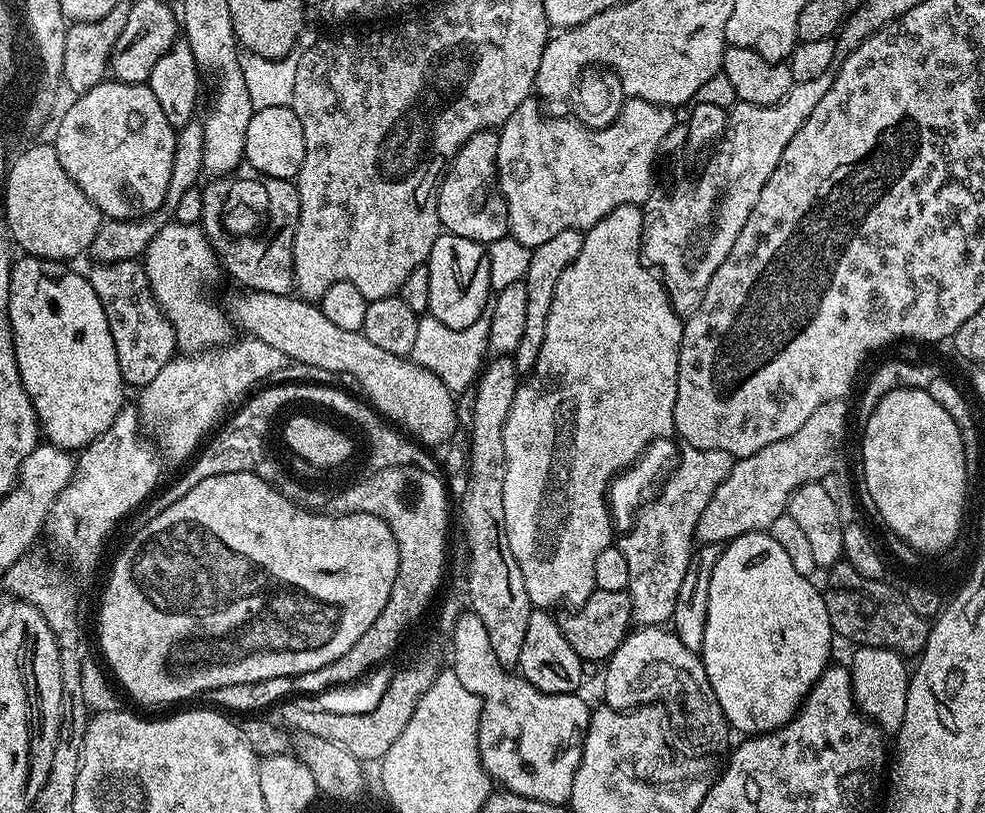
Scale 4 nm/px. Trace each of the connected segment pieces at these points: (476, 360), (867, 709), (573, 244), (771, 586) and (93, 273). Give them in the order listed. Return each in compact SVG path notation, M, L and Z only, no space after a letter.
M423 315L418 324L410 358L416 364L428 368L454 394L460 394L468 386L477 381L488 354L489 320L487 315L480 316L477 322L468 326L466 330L456 331L445 326L438 319L430 315Z
M857 647L852 656L852 696L861 716L872 721L881 732L895 734L900 731L902 718L906 718L906 694L910 679L910 664L903 655L892 649Z
M579 228L562 230L562 234L554 234L550 242L542 242L542 246L532 249L530 266L523 281L526 286L526 330L522 334L522 342L518 342L514 353L517 373L531 372L542 342L546 338L546 318L550 314L550 302L554 302L554 294L558 282L562 278L562 270L578 258L578 250L584 245L584 232Z
M767 530L742 534L738 538L727 541L721 547L720 557L714 566L714 574L710 574L710 606L706 614L706 638L702 649L702 659L717 709L722 713L725 721L729 720L734 727L741 728L744 734L775 732L777 728L789 724L803 704L808 691L816 685L825 668L829 667L828 655L832 652L832 640L834 641L833 628L826 610L823 591L819 587L816 589L812 583L809 577L798 574L798 570L794 570L794 565L790 563L786 550L782 550L782 546L774 542L774 538Z
M127 260L113 264L93 263L91 267L87 269L86 275L90 286L94 286L94 294L98 294L98 302L102 302L102 310L106 310L106 322L110 322L114 350L118 350L118 370L125 385L132 387L133 384L133 389L142 389L154 382L162 366L166 366L166 362L177 355L176 331L164 317L164 311L150 290L143 263Z

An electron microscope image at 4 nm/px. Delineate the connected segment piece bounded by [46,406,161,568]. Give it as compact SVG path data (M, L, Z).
M132 406L121 408L111 426L75 457L76 472L72 475L72 481L68 483L66 490L62 490L50 510L46 536L52 539L53 546L62 555L69 556L80 568L94 567L100 560L100 547L111 534L112 527L127 512L135 513L157 491L161 457L151 443L148 445L140 437L140 432L142 433L142 425L139 411Z

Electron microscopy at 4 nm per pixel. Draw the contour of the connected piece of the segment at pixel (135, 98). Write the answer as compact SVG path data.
M105 79L88 92L79 93L76 100L64 112L56 128L54 147L62 170L94 202L101 217L109 220L140 220L144 216L159 213L170 186L170 174L174 170L174 150L177 129L166 122L158 98L147 84L124 84L118 79Z

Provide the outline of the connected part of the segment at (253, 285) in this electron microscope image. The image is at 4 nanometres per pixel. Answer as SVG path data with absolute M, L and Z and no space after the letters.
M259 174L249 175L249 180L220 178L217 184L203 189L204 215L202 227L207 234L219 263L237 280L245 284L245 289L266 294L289 295L293 291L294 278L294 238L300 221L300 196L291 180L279 180Z

